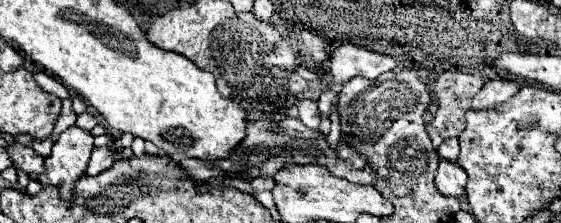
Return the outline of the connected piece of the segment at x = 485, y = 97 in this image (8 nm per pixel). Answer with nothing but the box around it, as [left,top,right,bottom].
[472,80,520,110]

